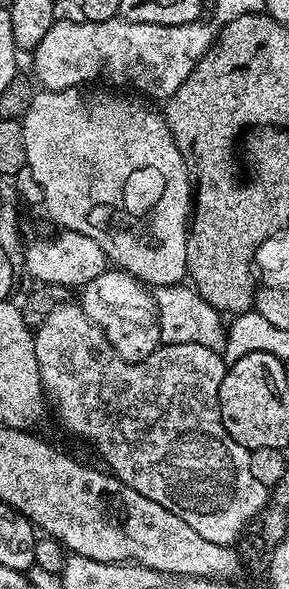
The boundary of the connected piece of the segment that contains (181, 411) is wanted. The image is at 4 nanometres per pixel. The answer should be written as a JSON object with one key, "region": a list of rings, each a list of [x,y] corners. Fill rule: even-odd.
{"region":[[[78,303],[54,307],[48,318],[34,330],[34,334],[37,367],[43,384],[43,392],[46,400],[53,406],[53,413],[55,409],[56,415],[59,416],[60,423],[69,432],[91,441],[92,447],[103,456],[104,463],[102,462],[102,464],[115,474],[118,481],[133,487],[133,491],[141,491],[141,495],[145,495],[145,499],[153,499],[153,503],[161,503],[161,507],[165,507],[165,511],[173,511],[173,515],[177,515],[177,519],[185,519],[185,523],[189,523],[189,527],[193,527],[193,531],[197,531],[197,535],[202,535],[204,539],[209,539],[218,545],[234,546],[248,523],[267,505],[269,489],[258,479],[253,479],[253,471],[249,471],[249,451],[245,447],[241,447],[241,443],[233,440],[229,431],[225,431],[225,423],[221,423],[219,392],[221,391],[221,379],[225,379],[228,367],[228,362],[223,361],[224,354],[214,353],[209,347],[201,347],[197,343],[160,344],[159,348],[154,349],[148,357],[138,361],[126,361],[121,359],[121,355],[117,355],[117,351],[113,351],[109,339],[105,339],[105,335],[101,331],[101,327],[97,327],[93,323],[93,319],[89,319],[89,315],[85,315],[83,306]]]}

